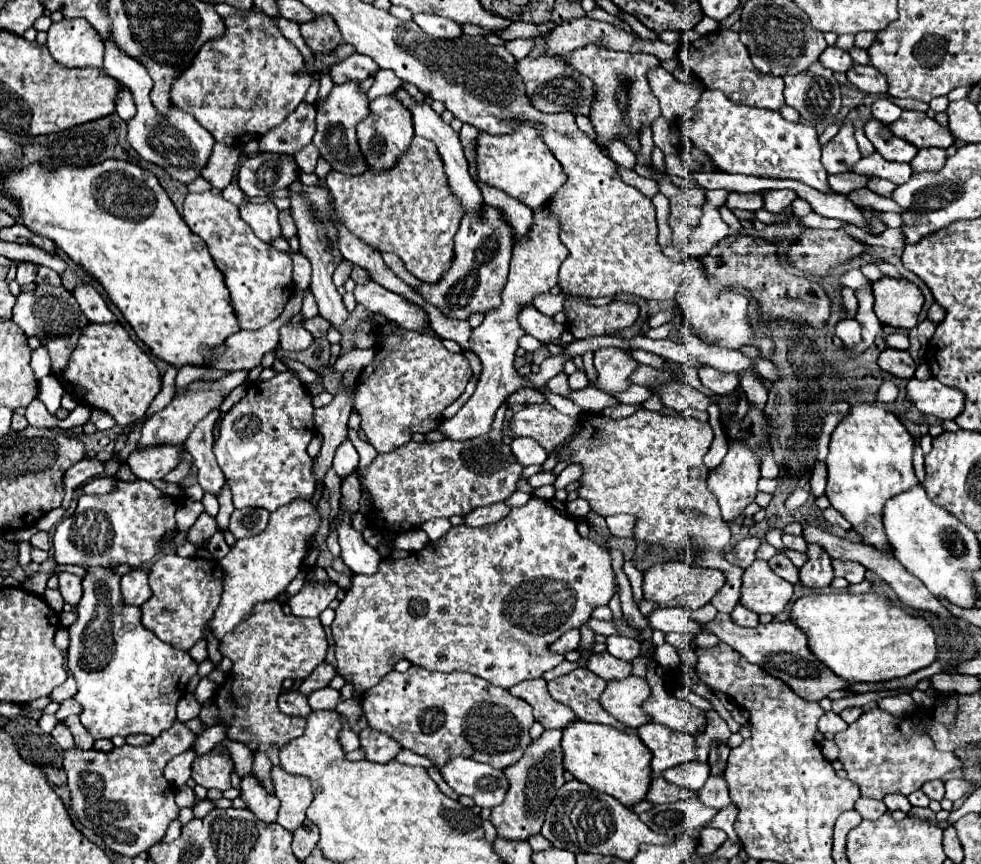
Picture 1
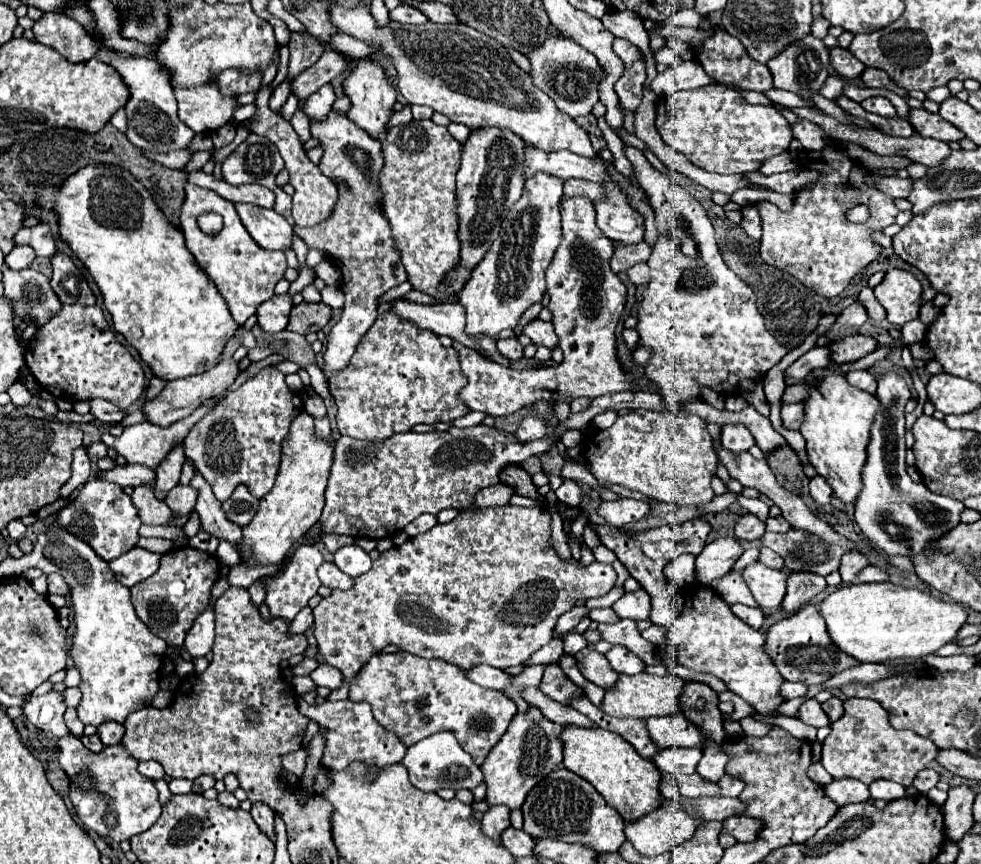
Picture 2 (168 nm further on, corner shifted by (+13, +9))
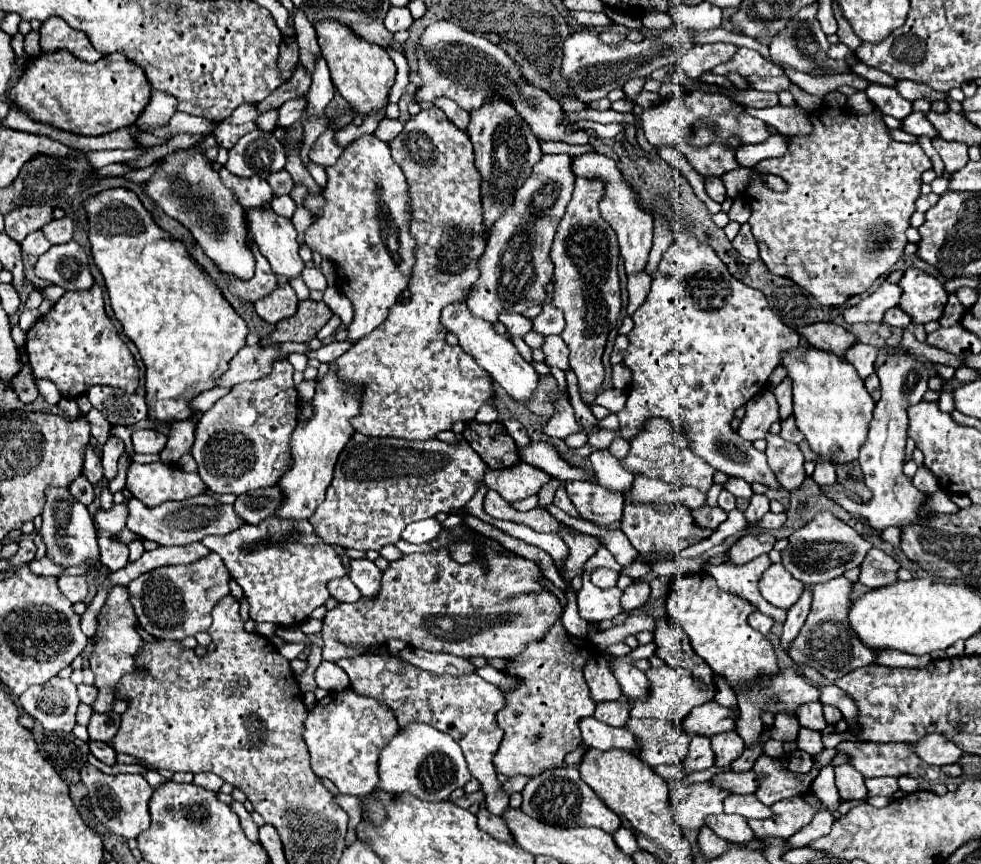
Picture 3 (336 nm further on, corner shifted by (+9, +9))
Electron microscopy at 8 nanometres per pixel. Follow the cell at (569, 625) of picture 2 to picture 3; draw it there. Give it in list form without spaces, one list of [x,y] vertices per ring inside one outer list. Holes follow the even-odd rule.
[[[584,573],[582,589],[578,591],[578,611],[580,617],[586,621],[604,621],[614,619],[616,615],[624,613],[620,605],[622,591],[618,587],[612,589],[598,589],[590,583],[590,573]]]

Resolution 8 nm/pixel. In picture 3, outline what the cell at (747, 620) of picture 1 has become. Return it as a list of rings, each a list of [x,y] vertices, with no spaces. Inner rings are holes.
[[[754,611],[754,613],[748,617],[748,623],[750,623],[754,629],[758,629],[760,633],[768,635],[768,633],[770,633],[770,627],[772,627],[772,623],[774,623],[774,619],[768,617],[768,615],[764,615],[764,613],[760,613],[760,611]]]

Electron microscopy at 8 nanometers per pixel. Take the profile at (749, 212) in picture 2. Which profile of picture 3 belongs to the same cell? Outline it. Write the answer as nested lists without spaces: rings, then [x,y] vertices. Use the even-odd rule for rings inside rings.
[[[744,223],[744,225],[740,227],[740,233],[738,233],[738,237],[732,241],[732,245],[734,245],[734,249],[736,249],[742,257],[746,257],[746,259],[752,259],[752,261],[758,261],[758,259],[760,259],[760,257],[758,257],[758,245],[756,245],[756,239],[754,239],[754,235],[752,235],[748,223]]]

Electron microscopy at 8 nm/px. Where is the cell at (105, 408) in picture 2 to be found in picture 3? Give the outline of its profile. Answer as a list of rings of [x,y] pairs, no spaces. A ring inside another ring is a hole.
[[[94,385],[90,387],[90,391],[86,391],[86,397],[90,399],[94,409],[102,411],[102,415],[110,421],[110,425],[130,427],[148,415],[144,397],[136,393],[126,395],[124,391],[118,391],[114,387]]]

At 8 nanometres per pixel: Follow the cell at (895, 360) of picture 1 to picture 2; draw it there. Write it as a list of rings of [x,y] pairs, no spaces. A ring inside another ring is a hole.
[[[852,335],[838,339],[832,345],[832,363],[852,363],[860,357],[872,353],[878,347],[878,341],[870,335]]]

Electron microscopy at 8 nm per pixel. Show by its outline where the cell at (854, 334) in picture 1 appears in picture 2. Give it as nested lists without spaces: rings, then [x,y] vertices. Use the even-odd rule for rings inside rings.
[[[856,301],[856,303],[852,303],[850,307],[846,307],[846,309],[836,317],[836,323],[838,323],[838,325],[860,327],[860,325],[864,325],[864,323],[866,323],[866,319],[868,319],[866,309]]]

